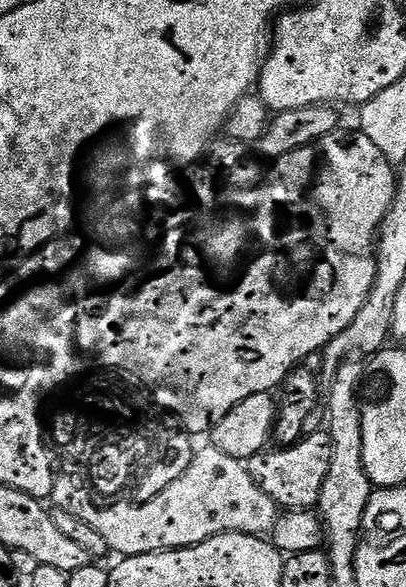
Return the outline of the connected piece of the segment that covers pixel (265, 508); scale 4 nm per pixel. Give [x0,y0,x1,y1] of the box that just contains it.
[50,444,278,558]

